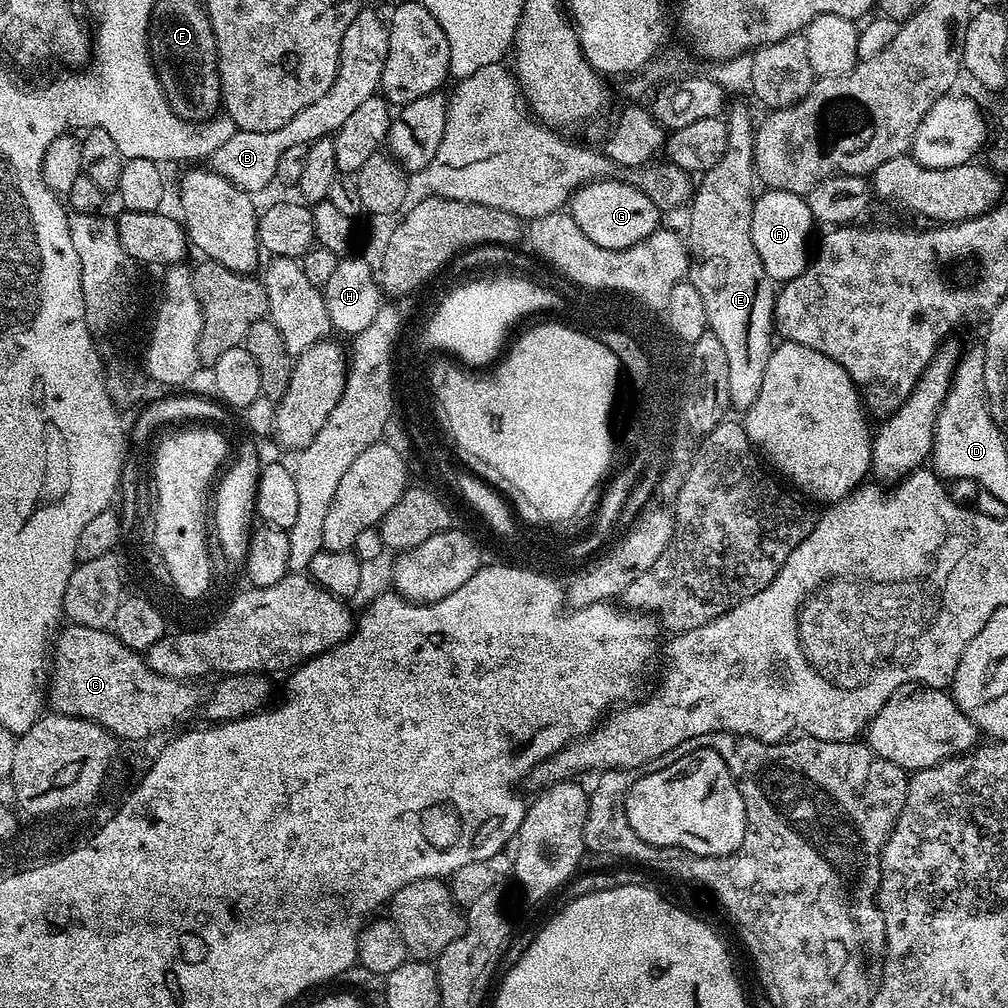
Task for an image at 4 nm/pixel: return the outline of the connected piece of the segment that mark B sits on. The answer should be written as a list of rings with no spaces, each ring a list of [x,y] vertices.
[[[368,6],[363,7],[346,28],[339,47],[338,70],[330,89],[321,98],[300,110],[286,125],[272,131],[242,131],[226,140],[209,157],[209,167],[249,195],[270,188],[275,181],[278,161],[293,146],[307,147],[316,140],[325,139],[341,128],[350,115],[374,96],[380,86],[382,66],[389,50],[387,23]]]

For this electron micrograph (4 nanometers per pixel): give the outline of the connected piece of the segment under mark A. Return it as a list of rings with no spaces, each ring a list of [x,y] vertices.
[[[764,190],[755,197],[752,205],[752,237],[754,250],[762,258],[762,266],[773,282],[798,278],[810,259],[808,239],[812,236],[814,221],[804,196],[786,190]]]

